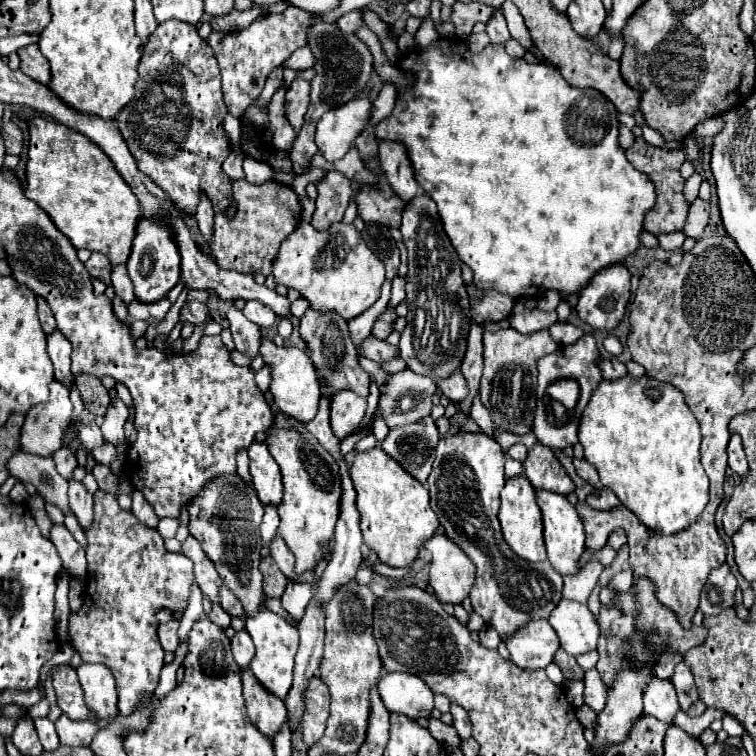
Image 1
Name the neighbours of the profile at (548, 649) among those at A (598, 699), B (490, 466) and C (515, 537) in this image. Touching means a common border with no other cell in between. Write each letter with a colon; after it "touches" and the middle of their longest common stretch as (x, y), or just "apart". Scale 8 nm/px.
A: apart
B: touches (525, 626)
C: apart

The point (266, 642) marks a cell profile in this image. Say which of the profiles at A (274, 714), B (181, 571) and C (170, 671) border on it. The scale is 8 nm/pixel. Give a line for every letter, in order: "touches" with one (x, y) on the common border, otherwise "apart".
A: touches (263, 686)
B: apart
C: apart

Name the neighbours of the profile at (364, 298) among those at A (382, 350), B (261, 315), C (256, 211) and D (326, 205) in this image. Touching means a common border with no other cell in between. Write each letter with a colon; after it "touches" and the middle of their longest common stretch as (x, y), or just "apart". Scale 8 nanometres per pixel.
A: apart
B: apart
C: touches (281, 245)
D: touches (324, 229)

